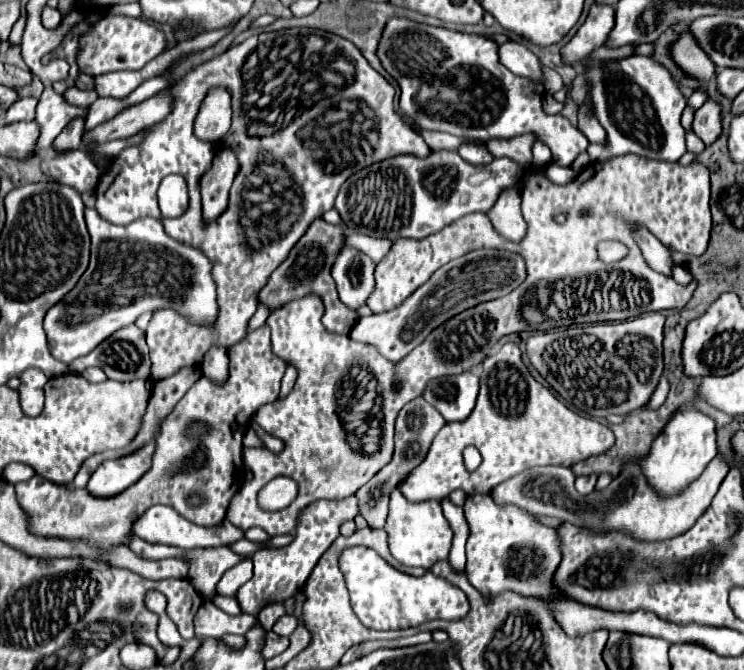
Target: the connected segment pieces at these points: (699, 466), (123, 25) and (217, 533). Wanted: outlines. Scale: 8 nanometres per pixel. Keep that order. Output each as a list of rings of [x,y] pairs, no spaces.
[[[683,408],[673,414],[641,462],[643,474],[647,476],[649,484],[661,492],[661,496],[675,496],[703,472],[707,462],[717,454],[715,428],[715,420],[695,408]]]
[[[105,14],[95,24],[91,24],[91,28],[85,34],[79,36],[77,64],[83,74],[89,74],[93,78],[115,70],[141,70],[149,60],[163,54],[165,48],[165,32],[159,30],[153,22],[143,18]]]
[[[153,506],[149,508],[133,526],[135,534],[141,540],[147,540],[149,544],[167,544],[167,546],[177,546],[177,548],[215,548],[215,546],[229,546],[235,540],[243,538],[243,530],[235,528],[227,520],[215,528],[203,528],[197,526],[183,516],[179,516],[173,508],[169,506]]]

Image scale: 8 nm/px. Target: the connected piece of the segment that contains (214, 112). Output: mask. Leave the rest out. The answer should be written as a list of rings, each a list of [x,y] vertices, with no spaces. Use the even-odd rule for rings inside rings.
[[[211,88],[195,118],[195,136],[219,142],[231,126],[231,96],[225,88]]]

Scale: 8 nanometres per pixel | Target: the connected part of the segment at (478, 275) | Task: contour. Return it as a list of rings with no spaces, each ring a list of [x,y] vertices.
[[[475,250],[461,258],[451,260],[443,268],[439,268],[431,280],[427,280],[421,288],[417,288],[401,306],[381,312],[363,316],[351,330],[351,338],[357,342],[365,342],[377,346],[379,352],[391,360],[403,360],[415,346],[419,346],[425,336],[447,322],[451,316],[473,308],[481,302],[497,300],[513,292],[523,280],[527,278],[525,260],[521,254],[507,252],[507,250]]]

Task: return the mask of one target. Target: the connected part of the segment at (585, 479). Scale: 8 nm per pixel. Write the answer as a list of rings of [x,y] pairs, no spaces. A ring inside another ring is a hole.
[[[591,474],[591,476],[579,476],[577,480],[575,480],[575,488],[577,488],[577,492],[583,496],[583,494],[591,494],[593,492],[593,488],[595,488],[595,482],[597,482],[597,476],[595,474]]]

